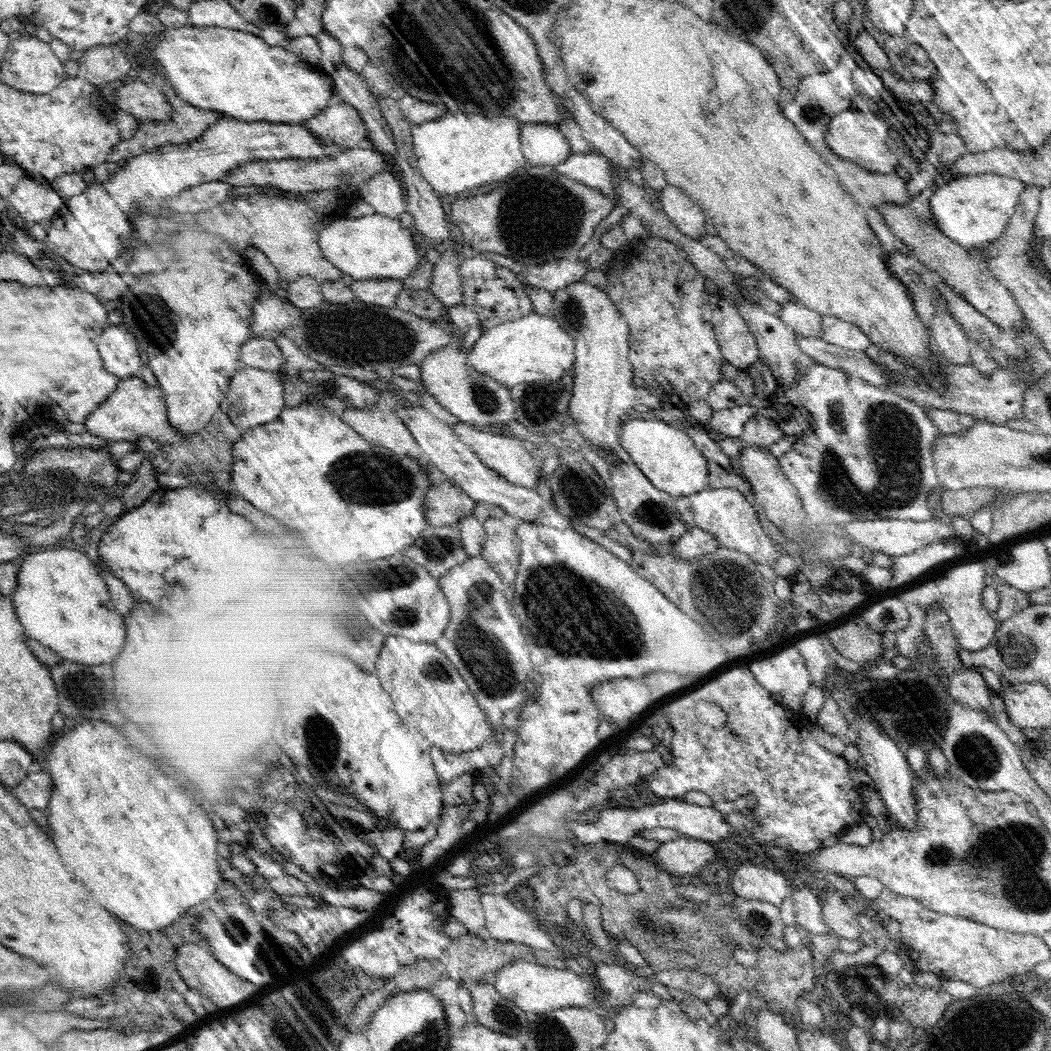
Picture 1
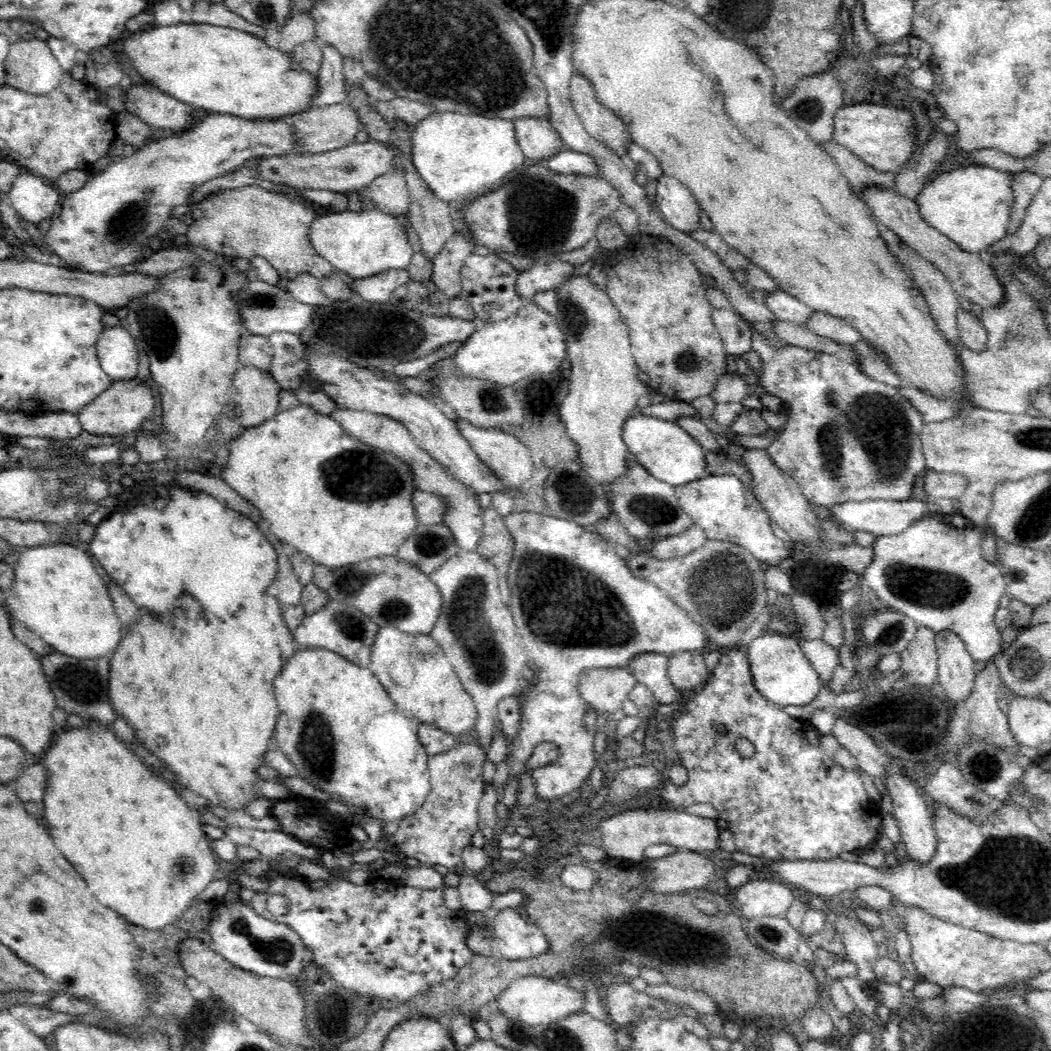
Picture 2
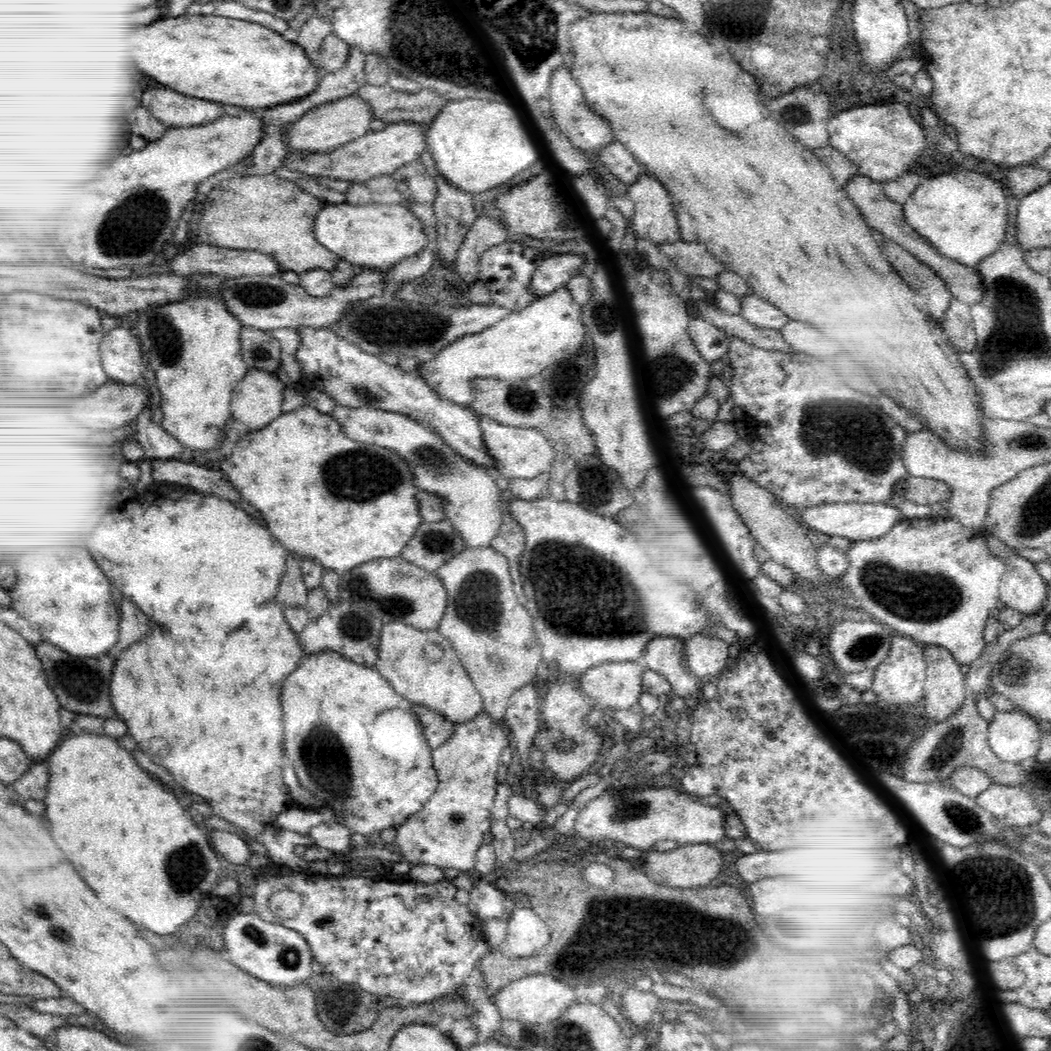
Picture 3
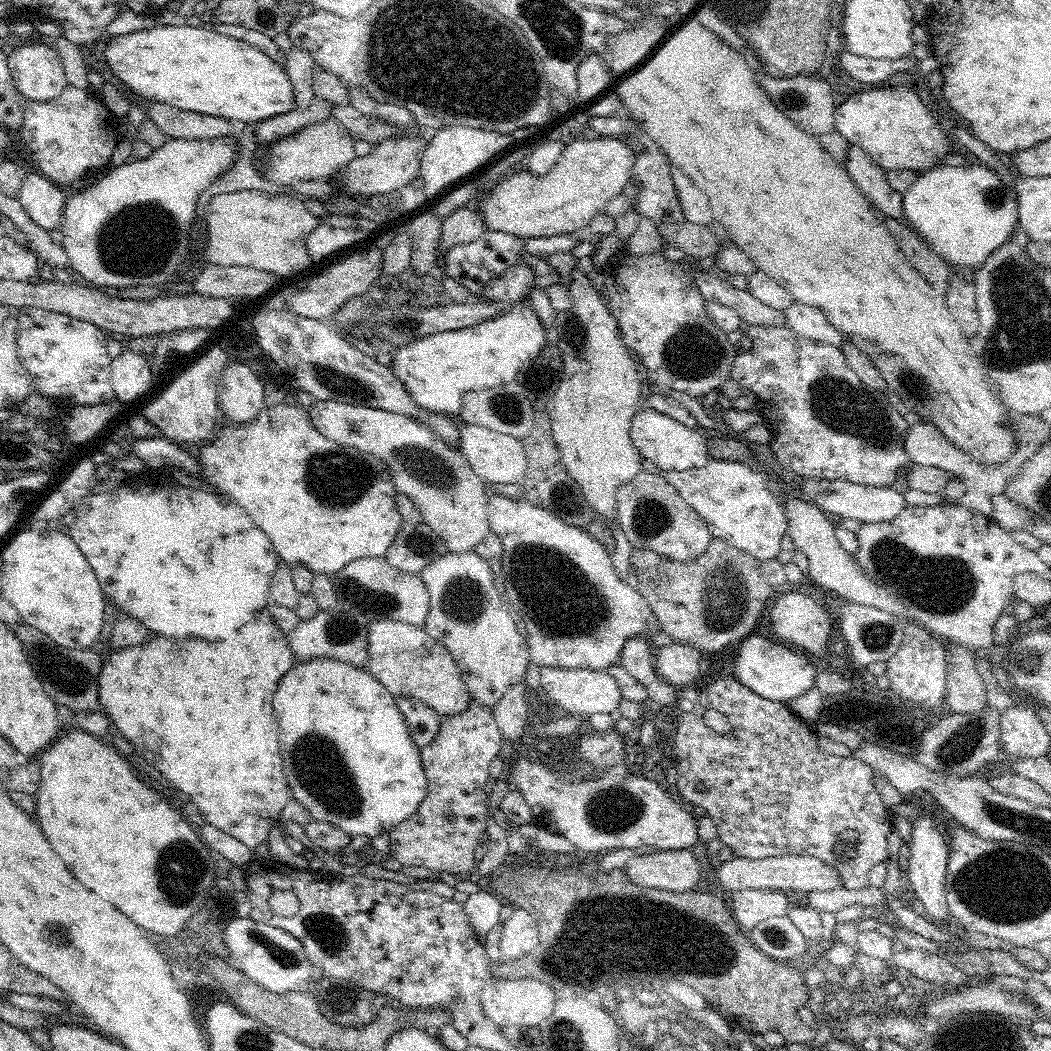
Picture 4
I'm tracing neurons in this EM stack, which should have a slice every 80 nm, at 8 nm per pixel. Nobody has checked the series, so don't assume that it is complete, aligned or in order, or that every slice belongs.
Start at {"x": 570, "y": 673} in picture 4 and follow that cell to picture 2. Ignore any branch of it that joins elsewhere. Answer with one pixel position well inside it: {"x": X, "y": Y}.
{"x": 604, "y": 690}

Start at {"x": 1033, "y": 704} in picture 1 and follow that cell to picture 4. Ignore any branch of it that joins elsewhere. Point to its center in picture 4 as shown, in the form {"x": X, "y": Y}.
{"x": 1023, "y": 734}

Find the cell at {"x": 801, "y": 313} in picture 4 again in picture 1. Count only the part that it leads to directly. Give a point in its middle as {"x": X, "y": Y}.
{"x": 835, "y": 331}

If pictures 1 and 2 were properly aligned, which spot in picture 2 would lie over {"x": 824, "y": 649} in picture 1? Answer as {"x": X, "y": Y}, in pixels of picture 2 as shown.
{"x": 833, "y": 665}

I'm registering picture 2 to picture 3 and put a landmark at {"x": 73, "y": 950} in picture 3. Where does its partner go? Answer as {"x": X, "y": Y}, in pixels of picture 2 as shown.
{"x": 72, "y": 951}

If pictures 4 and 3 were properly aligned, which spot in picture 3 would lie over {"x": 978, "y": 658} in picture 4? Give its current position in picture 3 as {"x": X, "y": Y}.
{"x": 964, "y": 668}

